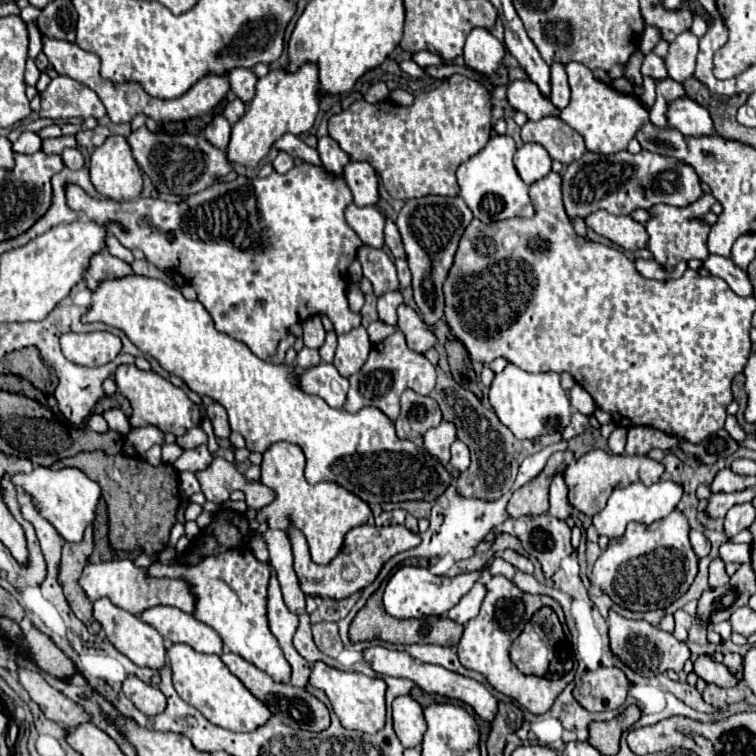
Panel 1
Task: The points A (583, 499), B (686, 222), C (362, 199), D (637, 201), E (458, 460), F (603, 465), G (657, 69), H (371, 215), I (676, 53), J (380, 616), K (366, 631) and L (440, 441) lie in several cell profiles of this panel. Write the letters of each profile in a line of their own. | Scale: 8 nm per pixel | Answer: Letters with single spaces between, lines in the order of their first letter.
A F
B
C
D
E
G
H
I
J K
L

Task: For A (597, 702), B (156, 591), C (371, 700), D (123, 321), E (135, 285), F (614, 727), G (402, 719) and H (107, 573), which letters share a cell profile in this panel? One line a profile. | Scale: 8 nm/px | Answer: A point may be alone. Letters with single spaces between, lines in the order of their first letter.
A
B H
C
D E
F
G

